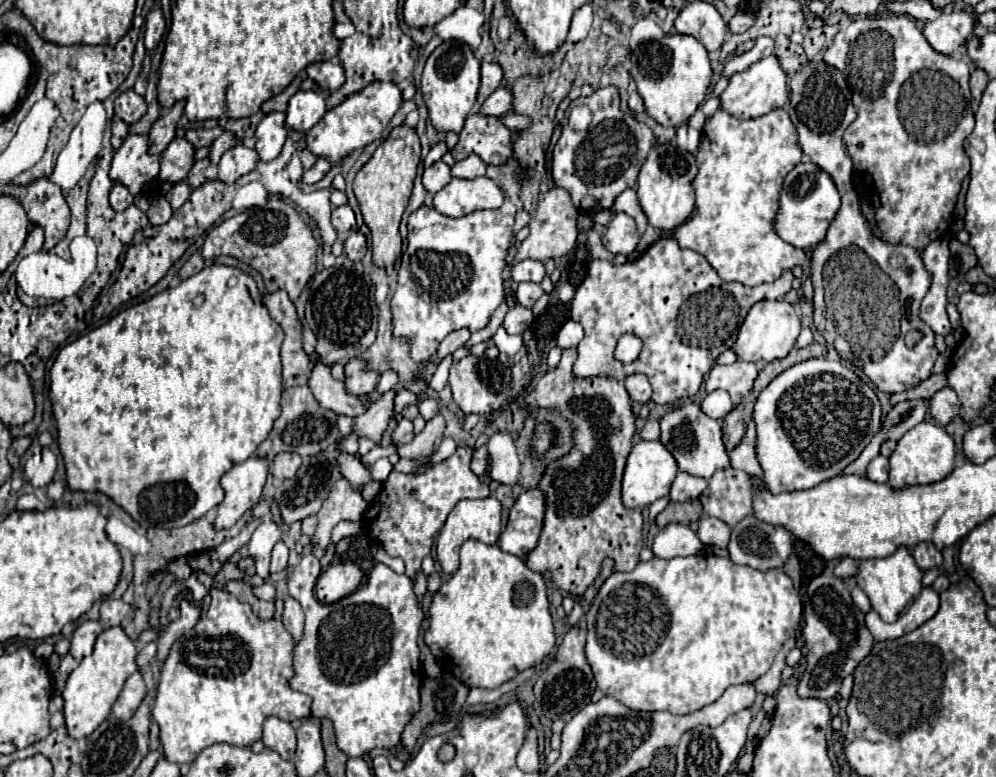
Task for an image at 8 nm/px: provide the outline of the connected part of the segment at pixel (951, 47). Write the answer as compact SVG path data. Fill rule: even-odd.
M951 11L943 13L935 21L925 23L923 35L935 51L951 55L973 35L973 25L973 15L965 11Z

